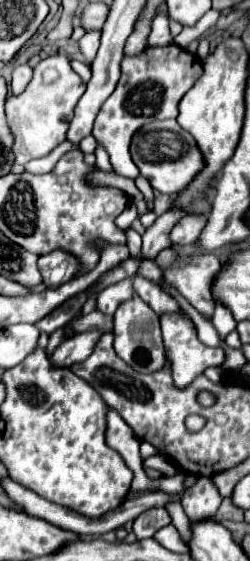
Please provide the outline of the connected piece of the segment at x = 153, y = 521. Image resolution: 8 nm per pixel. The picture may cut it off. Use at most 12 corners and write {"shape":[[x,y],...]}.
{"shape":[[151,508],[133,522],[138,540],[171,522],[167,510]]}

